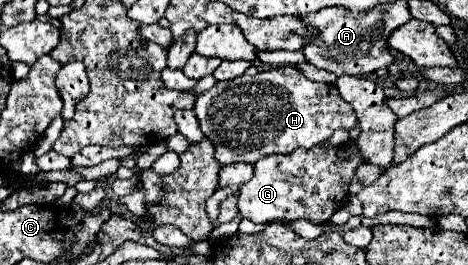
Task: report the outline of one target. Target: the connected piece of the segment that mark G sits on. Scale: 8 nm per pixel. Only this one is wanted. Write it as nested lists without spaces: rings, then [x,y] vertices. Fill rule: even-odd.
[[[317,145],[309,151],[297,149],[289,155],[269,155],[255,163],[253,179],[241,185],[237,203],[239,213],[253,223],[291,223],[297,219],[323,223],[333,215],[333,211],[343,207],[349,193],[349,183],[359,163],[361,155],[353,153],[349,145],[339,145],[335,149]]]

